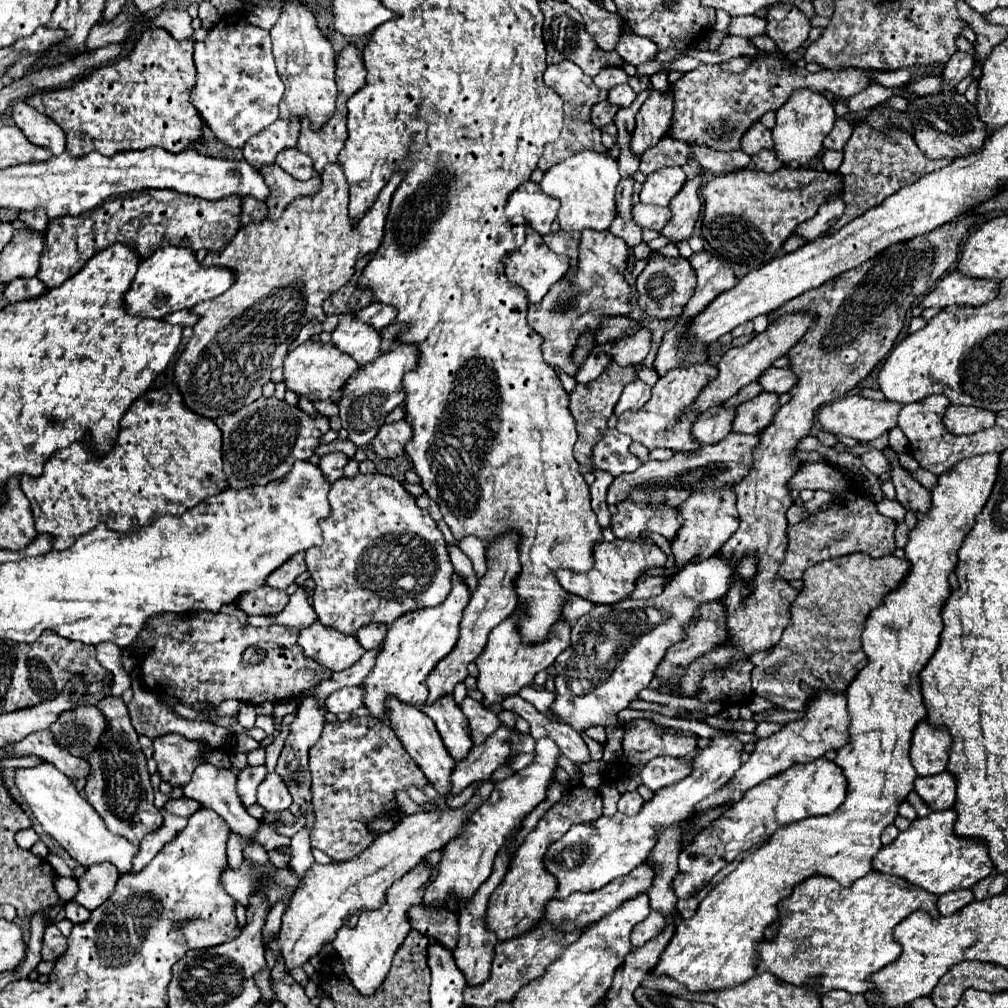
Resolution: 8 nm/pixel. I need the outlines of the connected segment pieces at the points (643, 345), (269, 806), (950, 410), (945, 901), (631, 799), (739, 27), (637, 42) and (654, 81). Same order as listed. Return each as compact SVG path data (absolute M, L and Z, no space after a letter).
M641 327L637 333L625 335L623 339L613 343L613 359L623 367L643 363L649 349L651 349L651 331Z
M269 773L257 789L257 803L265 811L281 811L289 809L293 799L289 797L289 789L285 789L285 781L277 773Z
M949 405L943 417L945 429L953 435L969 435L981 429L989 429L995 425L995 413L977 409L977 407L963 407L963 405Z
M957 889L953 893L941 895L937 901L937 907L939 907L941 915L951 915L951 913L957 913L959 909L963 909L965 905L969 905L971 901L973 901L971 889Z
M637 791L623 793L621 795L621 801L619 801L619 811L625 813L625 815L635 815L643 807L643 803L645 801L643 801L643 797Z
M733 17L729 25L729 35L739 35L745 39L753 39L757 35L765 35L767 21L763 17Z
M629 29L623 33L621 41L617 43L615 51L631 65L641 65L641 63L649 63L657 57L657 45L653 45L653 41L639 37L635 33L631 33Z
M667 71L655 73L655 75L651 77L651 87L657 89L659 93L665 93L665 95L667 95L667 91L671 91L671 85L669 85L669 81L667 81Z

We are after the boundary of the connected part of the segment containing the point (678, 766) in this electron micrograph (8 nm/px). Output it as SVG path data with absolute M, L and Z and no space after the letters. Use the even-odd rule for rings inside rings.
M691 751L689 755L685 757L655 757L653 761L649 761L649 765L645 765L645 769L641 769L641 779L643 783L651 789L651 791L657 791L661 787L667 787L679 779L683 779L685 775L689 775L689 763L687 761L693 761L693 757L697 755L699 751Z

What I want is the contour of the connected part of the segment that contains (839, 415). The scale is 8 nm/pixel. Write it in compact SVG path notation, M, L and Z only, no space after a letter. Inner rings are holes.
M851 395L851 397L843 397L839 401L833 401L825 407L821 407L819 409L819 423L821 423L823 431L833 433L837 437L843 435L843 437L859 439L859 441L873 441L897 425L899 409L901 409L901 405L897 405L897 403L889 403L889 401L879 403L879 401L861 397L861 395Z

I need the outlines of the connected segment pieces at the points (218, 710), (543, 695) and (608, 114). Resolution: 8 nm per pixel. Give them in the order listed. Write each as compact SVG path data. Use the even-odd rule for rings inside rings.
M223 701L219 707L215 707L215 717L225 717L225 715L237 715L239 713L239 707L241 703L239 701Z
M528 686L528 688L522 688L520 690L520 697L530 702L539 712L546 715L550 721L556 721L557 718L549 710L550 705L555 699L553 692L547 691L546 689L538 691Z
M601 101L601 103L597 103L597 105L591 109L591 123L593 123L595 127L603 127L603 125L607 125L607 123L613 121L613 117L615 117L617 111L619 111L619 107L609 105L607 101Z

